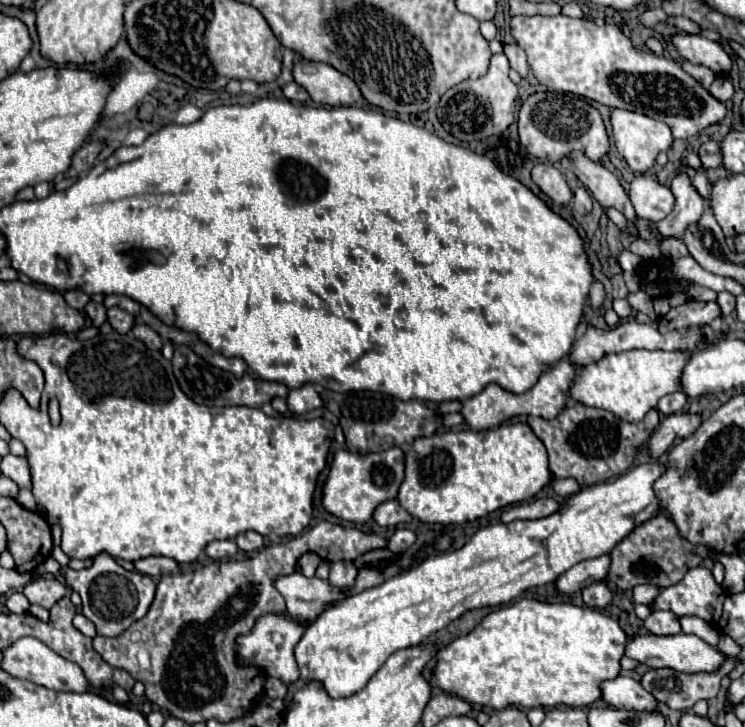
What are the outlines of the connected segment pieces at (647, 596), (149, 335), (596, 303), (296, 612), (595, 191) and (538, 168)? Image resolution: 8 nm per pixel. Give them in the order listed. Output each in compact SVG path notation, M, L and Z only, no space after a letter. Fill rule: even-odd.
M642 584L634 588L634 602L636 604L652 604L652 600L658 596L660 588L654 584Z
M134 324L132 332L134 332L134 336L138 340L142 340L146 346L150 346L150 350L160 350L162 348L160 336L150 326L146 326L146 324Z
M592 284L592 288L590 288L590 304L592 304L592 308L598 312L602 308L602 302L604 302L602 284Z
M304 574L278 576L274 586L284 596L288 614L298 622L314 622L320 612L344 598L344 594L330 586L328 580L306 578Z
M574 152L570 156L570 168L580 178L580 182L590 190L590 194L604 206L604 208L616 208L620 210L628 220L636 216L632 210L632 204L628 200L628 194L624 192L618 178L604 168L600 162L588 160L582 152Z
M540 162L532 168L532 182L554 202L554 204L568 204L572 192L566 184L564 174L554 168L550 162Z

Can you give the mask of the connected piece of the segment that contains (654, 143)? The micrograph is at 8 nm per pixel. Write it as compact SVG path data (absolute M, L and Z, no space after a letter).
M612 110L610 120L612 120L612 130L614 130L618 152L624 156L628 166L638 174L648 172L656 164L658 152L668 152L672 148L674 136L664 122L658 122L654 118L648 118L644 114L636 114L630 110Z

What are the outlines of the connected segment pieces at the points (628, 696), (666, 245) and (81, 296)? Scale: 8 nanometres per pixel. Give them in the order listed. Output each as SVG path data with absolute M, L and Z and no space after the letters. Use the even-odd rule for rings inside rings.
M616 676L600 684L602 700L612 708L630 708L630 710L656 710L654 698L642 690L640 682L628 676Z
M666 238L662 244L660 244L660 252L666 256L666 258L682 258L688 254L686 250L686 244L682 240L676 240L676 238Z
M68 290L68 292L64 294L64 300L66 300L66 304L70 304L72 308L82 310L82 308L88 304L90 296L88 296L86 292L82 292L82 290Z

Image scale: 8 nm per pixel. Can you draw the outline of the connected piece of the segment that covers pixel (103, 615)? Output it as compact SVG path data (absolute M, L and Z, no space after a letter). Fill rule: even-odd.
M100 552L92 558L92 566L84 570L64 570L66 584L82 598L82 614L94 622L100 636L120 636L136 620L140 620L156 594L156 584L142 572L124 570L110 554Z

